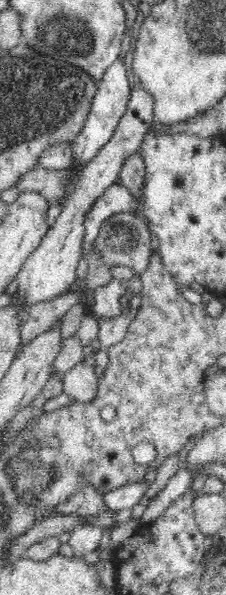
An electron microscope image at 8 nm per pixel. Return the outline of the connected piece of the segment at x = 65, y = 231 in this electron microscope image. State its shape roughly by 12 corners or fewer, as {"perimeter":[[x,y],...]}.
{"perimeter":[[136,83],[112,137],[76,173],[58,219],[18,272],[25,305],[79,282],[84,219],[155,122]]}

